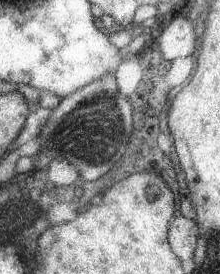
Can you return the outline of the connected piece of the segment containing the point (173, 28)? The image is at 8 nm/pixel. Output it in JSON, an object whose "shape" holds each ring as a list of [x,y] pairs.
{"shape":[[[195,16],[175,18],[165,28],[165,32],[159,38],[159,48],[163,50],[165,56],[181,54],[181,56],[187,58],[197,50],[197,36],[195,36],[193,20],[195,20]]]}

